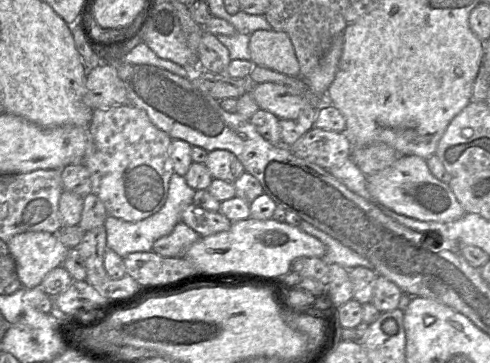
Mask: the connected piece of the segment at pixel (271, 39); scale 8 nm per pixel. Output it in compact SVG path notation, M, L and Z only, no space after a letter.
M256 30L250 38L249 52L255 65L291 77L300 74L294 47L285 32Z

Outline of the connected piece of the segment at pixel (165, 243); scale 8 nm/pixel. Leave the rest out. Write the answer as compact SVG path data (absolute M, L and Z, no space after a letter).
M179 222L173 231L153 244L152 252L166 258L184 258L191 245L201 236L184 222Z

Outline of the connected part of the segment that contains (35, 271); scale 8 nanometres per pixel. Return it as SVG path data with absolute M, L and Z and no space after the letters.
M43 231L16 234L6 244L23 288L39 286L52 269L62 266L70 250L53 233Z

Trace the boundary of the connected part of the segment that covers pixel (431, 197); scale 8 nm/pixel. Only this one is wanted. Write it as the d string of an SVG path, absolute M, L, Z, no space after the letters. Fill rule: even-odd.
M402 156L391 166L367 176L367 189L379 203L396 212L420 221L449 223L460 219L466 211L448 184L430 172L426 160L420 156Z

